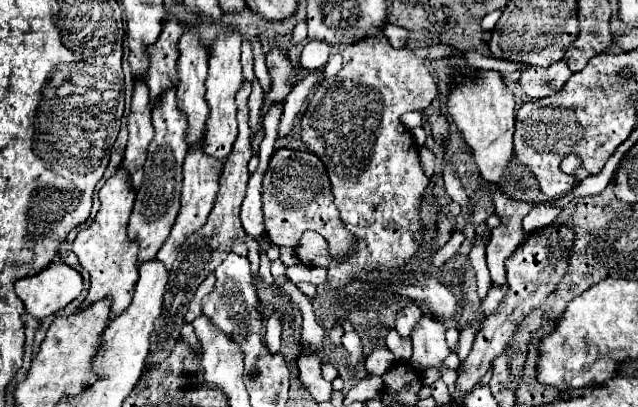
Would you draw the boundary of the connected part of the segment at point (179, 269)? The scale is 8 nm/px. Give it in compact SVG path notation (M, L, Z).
M244 82L242 90L236 96L236 106L238 106L238 138L236 138L232 154L228 156L228 164L224 166L226 172L220 178L220 190L218 190L218 196L216 196L216 204L212 208L212 214L208 216L208 222L202 226L202 230L198 230L194 236L190 236L182 244L182 248L178 252L178 258L176 258L174 268L170 272L170 280L166 284L162 314L156 320L156 324L154 324L156 328L154 328L154 332L150 336L150 354L146 358L146 368L148 366L158 368L170 356L170 352L174 350L174 344L178 342L180 330L184 326L184 314L188 312L188 304L194 298L194 294L198 290L198 284L202 284L202 280L208 276L208 272L212 272L220 264L220 260L226 256L226 250L230 250L234 236L242 238L242 241L247 245L247 258L250 262L253 284L257 284L256 276L260 265L259 244L255 238L248 236L244 232L244 228L240 224L240 216L238 216L242 200L246 196L246 184L248 184L248 178L250 178L248 162L252 158L252 148L250 148L250 134L252 134L252 130L250 130L250 124L248 124L248 96L250 96L250 84Z

